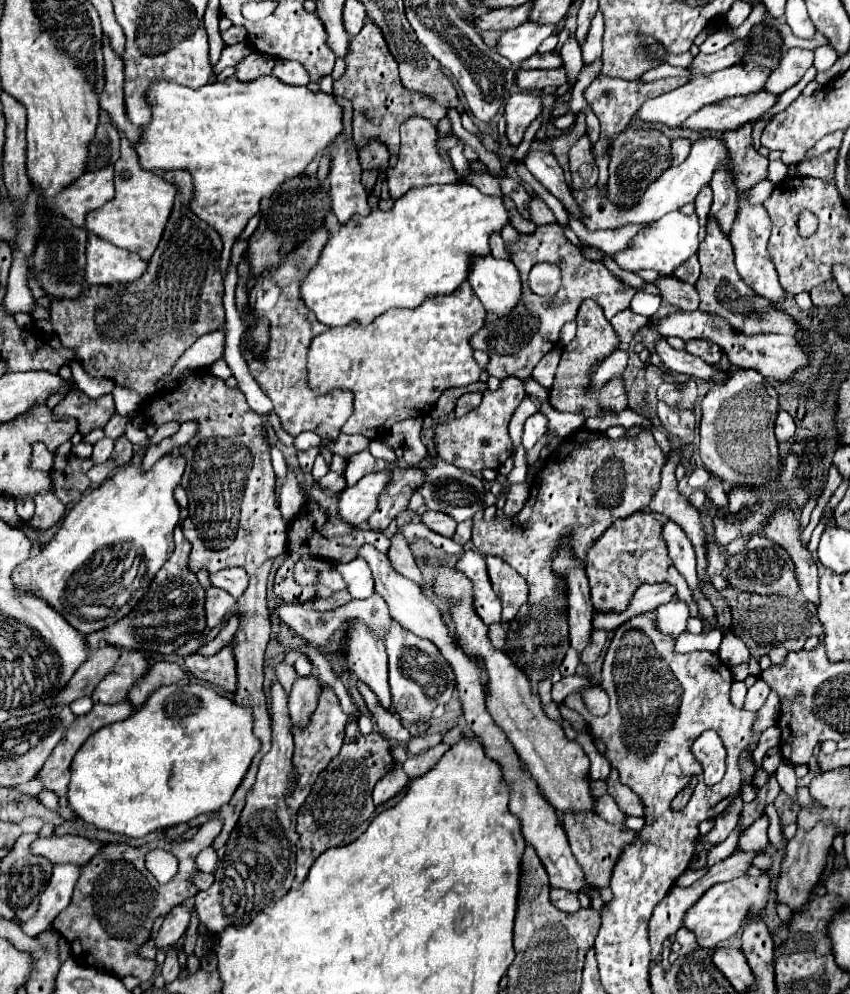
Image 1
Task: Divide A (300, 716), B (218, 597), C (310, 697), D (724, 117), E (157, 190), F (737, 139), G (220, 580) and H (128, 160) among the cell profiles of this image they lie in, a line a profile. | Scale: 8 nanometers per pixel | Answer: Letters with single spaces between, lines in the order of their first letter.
A C
B
D
E H
F
G

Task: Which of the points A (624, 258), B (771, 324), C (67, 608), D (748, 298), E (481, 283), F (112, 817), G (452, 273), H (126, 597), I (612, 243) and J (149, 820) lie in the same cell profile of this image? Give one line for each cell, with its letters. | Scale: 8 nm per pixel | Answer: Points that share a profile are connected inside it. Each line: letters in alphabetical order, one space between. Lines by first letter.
A
B D
C H
E
F J
G
I

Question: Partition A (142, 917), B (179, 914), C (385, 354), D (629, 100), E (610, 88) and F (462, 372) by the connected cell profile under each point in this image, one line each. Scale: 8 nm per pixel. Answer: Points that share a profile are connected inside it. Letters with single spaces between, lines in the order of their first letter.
A
B
C F
D E

